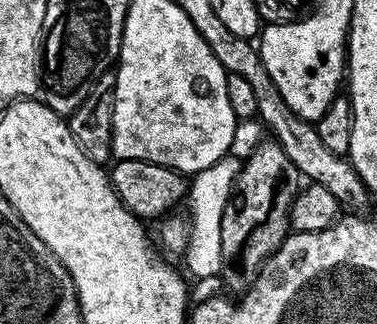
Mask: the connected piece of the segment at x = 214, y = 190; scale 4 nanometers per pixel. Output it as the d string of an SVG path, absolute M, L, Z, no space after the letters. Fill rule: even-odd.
M254 119L239 120L238 126L234 129L230 153L208 167L203 172L195 174L190 183L188 191L189 200L192 199L192 229L190 231L190 245L186 251L186 267L197 280L221 274L221 267L224 266L222 256L222 219L226 212L236 181L236 176L240 175L243 160L250 156L263 140L263 126ZM234 156L238 156L238 158ZM230 197L230 198L229 198Z

